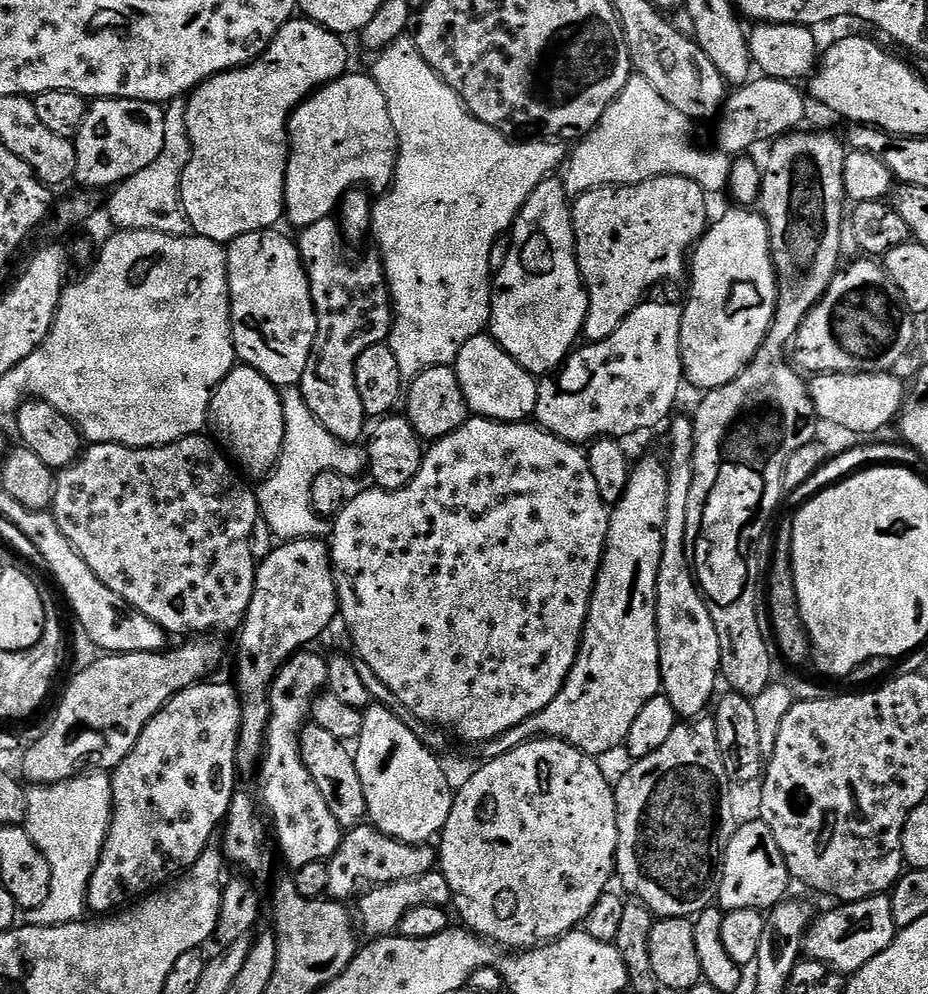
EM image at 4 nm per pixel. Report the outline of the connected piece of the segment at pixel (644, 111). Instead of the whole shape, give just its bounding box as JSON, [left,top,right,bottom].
[562,74,733,198]

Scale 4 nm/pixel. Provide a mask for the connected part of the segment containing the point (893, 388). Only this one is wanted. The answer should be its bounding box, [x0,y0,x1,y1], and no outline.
[808,371,906,438]

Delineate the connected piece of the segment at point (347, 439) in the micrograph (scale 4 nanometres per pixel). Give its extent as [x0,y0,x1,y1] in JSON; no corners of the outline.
[298,218,392,444]

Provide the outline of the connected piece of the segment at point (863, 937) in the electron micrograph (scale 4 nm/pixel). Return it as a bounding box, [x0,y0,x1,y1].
[802,895,897,974]

